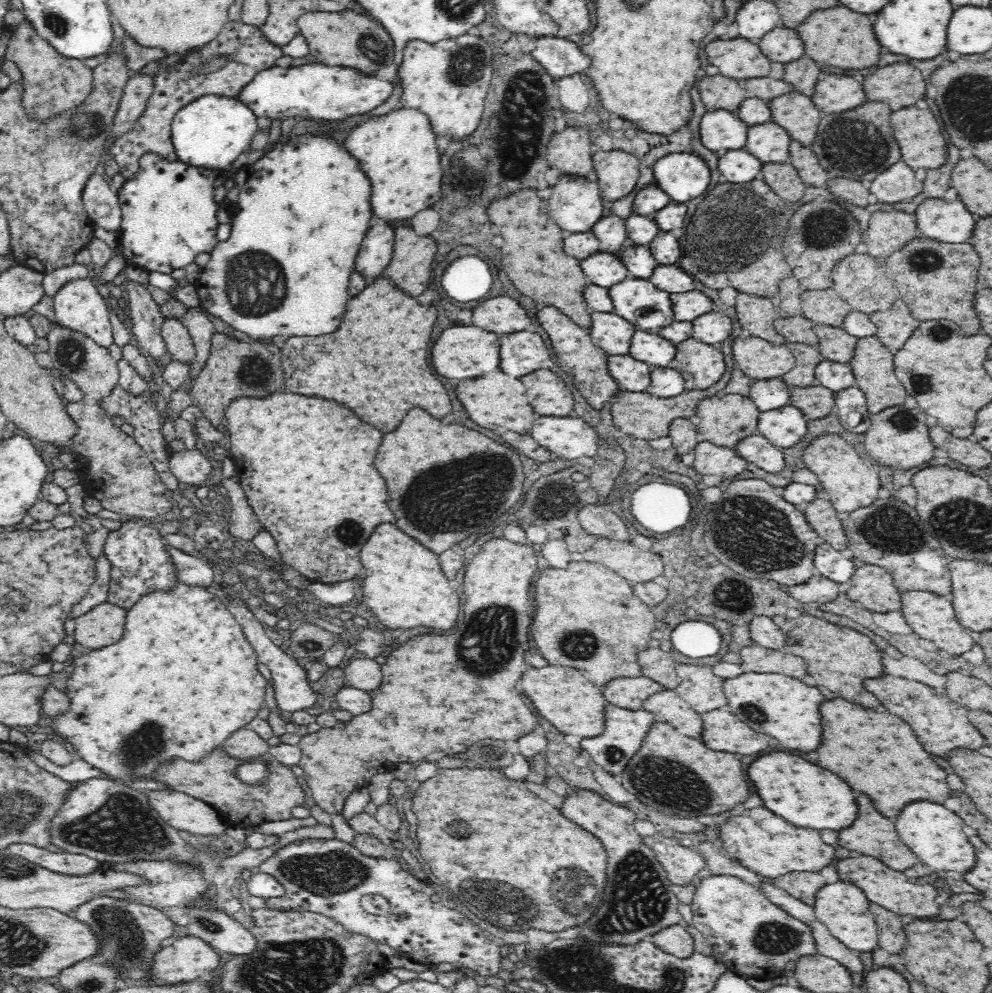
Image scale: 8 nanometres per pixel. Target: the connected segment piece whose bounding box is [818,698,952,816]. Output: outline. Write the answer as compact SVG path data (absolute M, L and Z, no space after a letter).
M838 698L822 704L822 726L824 740L818 748L820 766L840 774L854 790L872 796L884 816L898 816L912 800L944 804L944 800L952 796L946 772L930 760L930 754L920 746L902 718L886 710L866 710Z

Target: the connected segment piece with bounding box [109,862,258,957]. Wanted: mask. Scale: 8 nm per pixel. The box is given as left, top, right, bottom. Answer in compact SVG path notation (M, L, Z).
M128 862L128 864L114 864L114 866L110 866L109 868L118 869L118 871L138 873L140 876L148 877L150 884L146 884L146 886L124 888L124 892L128 893L128 896L130 896L130 902L150 905L158 908L160 911L164 911L164 913L168 915L168 918L174 921L175 925L188 929L190 936L194 936L206 942L208 947L214 948L217 952L230 954L230 956L233 957L246 957L257 952L257 938L250 932L249 927L238 921L236 916L213 910L213 908L208 905L208 899L200 897L206 892L208 886L210 886L210 883L204 878L204 872L198 872L198 870L194 872L195 868L191 868L191 866L178 866L178 864L172 866L172 864L168 864L168 862L162 862L162 864L154 864L154 862L138 862L138 864L136 864L136 862Z

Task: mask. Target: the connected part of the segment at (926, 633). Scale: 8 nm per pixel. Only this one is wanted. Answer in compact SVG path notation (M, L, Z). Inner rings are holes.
M908 591L901 594L903 616L914 633L918 634L926 640L931 640L941 651L941 653L949 656L958 656L966 650L970 650L976 642L970 636L970 630L964 628L954 614L952 602L942 598L940 594L932 594L932 592Z

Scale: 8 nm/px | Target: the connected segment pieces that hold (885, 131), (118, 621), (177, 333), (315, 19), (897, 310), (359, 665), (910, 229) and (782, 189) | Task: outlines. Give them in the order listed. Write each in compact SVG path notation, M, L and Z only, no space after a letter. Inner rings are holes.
M868 102L862 108L844 114L824 114L818 136L809 147L832 176L862 182L871 182L878 174L901 161L900 149L897 140L894 140L894 128L890 124L890 108L876 102Z
M108 601L94 605L82 616L74 618L75 629L73 637L76 647L84 651L114 644L117 640L120 640L124 634L126 615L126 609Z
M162 318L161 333L168 347L170 360L190 363L194 358L194 345L188 327L178 318Z
M356 10L314 11L298 18L297 26L316 60L328 66L343 66L360 69L372 75L379 68L394 61L394 40L386 28L368 14Z
M894 302L891 306L884 312L872 314L870 318L878 326L877 337L882 340L882 344L896 352L906 344L906 340L912 336L912 330L916 330L920 322L912 318L904 302Z
M356 655L343 666L344 676L350 687L362 688L366 692L382 686L382 670L376 660L366 656Z
M876 211L870 218L864 242L868 244L868 254L878 258L898 252L918 236L922 232L918 232L915 213Z
M791 162L763 163L761 174L763 181L770 184L770 188L785 202L802 202L806 183Z

